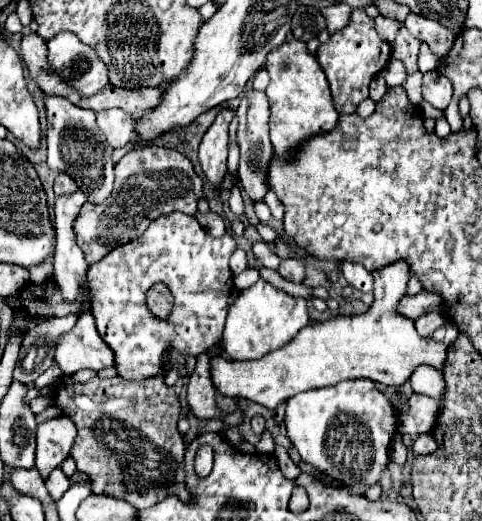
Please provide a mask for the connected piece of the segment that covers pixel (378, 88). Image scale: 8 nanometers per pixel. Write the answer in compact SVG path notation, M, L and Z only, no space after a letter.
M375 76L375 80L373 80L373 82L371 82L371 86L369 86L369 92L371 92L371 98L373 98L375 102L379 102L379 100L381 100L381 96L387 92L385 78L383 78L383 76Z

